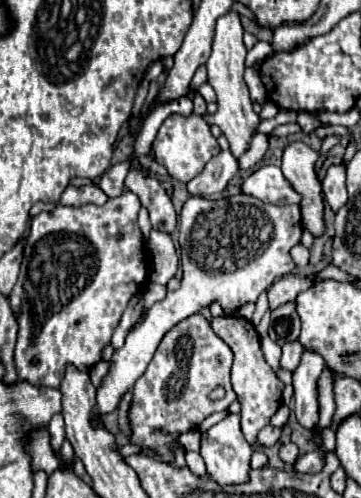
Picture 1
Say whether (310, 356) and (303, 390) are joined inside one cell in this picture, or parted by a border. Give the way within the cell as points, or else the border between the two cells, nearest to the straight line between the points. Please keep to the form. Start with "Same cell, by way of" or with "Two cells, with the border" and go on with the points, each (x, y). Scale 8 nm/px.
Same cell, by way of (303, 376)

